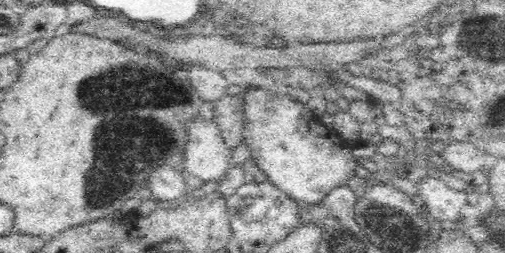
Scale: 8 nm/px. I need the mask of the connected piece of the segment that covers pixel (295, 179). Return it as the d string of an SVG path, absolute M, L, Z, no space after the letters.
M269 82L255 88L244 86L241 95L247 98L244 140L252 150L252 159L268 175L268 179L287 195L307 205L319 205L334 191L345 186L347 179L355 175L355 156L346 140L337 135L331 125L319 121L316 111L301 101L291 99L277 82Z

